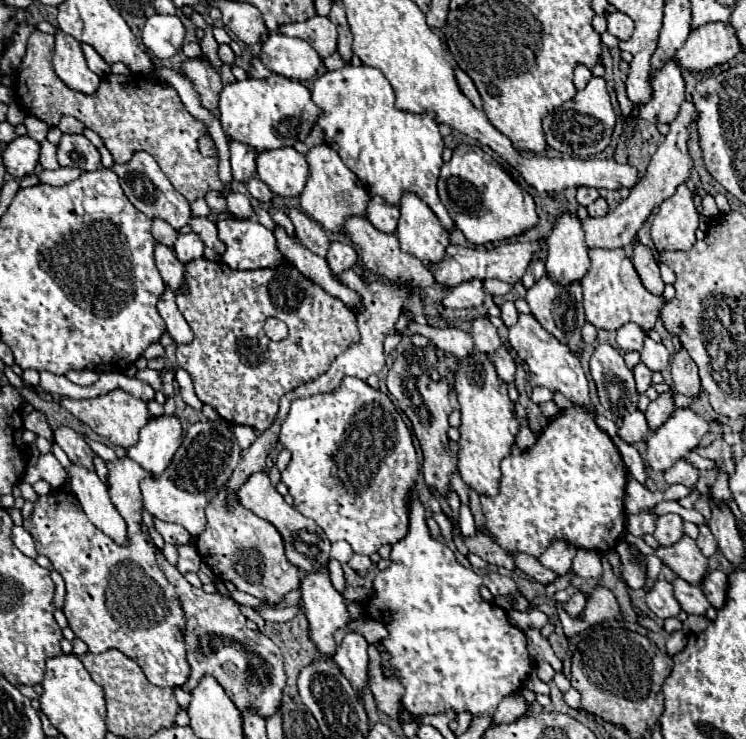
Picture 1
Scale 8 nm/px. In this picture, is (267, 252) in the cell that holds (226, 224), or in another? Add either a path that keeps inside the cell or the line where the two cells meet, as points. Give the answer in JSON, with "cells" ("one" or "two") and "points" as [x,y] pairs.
{"cells":"one","points":[[252,228]]}

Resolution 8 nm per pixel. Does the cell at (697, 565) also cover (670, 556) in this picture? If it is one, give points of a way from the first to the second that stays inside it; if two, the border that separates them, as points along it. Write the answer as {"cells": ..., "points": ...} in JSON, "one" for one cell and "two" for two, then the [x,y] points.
{"cells":"one","points":[[683,564]]}

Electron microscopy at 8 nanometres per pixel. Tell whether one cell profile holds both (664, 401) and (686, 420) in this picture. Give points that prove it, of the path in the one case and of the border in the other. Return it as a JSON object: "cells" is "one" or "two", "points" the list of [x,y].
{"cells":"two","points":[[650,433],[655,433],[669,419],[669,416],[671,416],[671,414],[676,410],[676,408]]}

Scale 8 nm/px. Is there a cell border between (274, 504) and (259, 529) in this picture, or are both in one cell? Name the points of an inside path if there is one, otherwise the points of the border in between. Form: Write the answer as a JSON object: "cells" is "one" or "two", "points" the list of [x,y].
{"cells":"two","points":[[241,506],[250,510],[259,518],[263,518],[263,520],[273,524],[277,528],[277,532],[281,534],[284,543]]}

